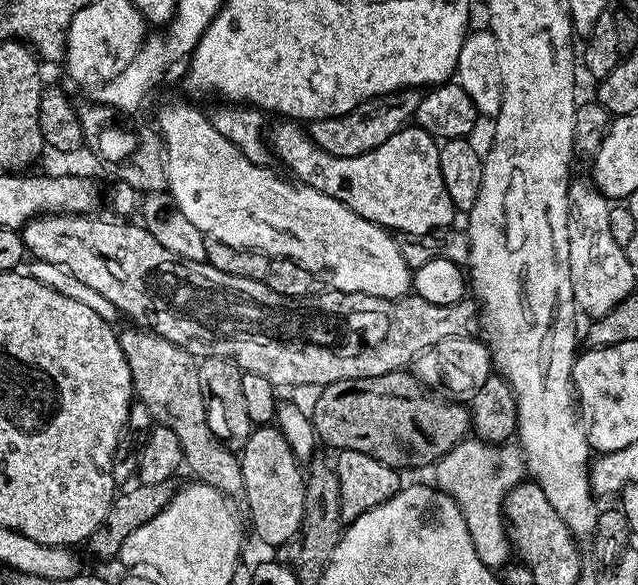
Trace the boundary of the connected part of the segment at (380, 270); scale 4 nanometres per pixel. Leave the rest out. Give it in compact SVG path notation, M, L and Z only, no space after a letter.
M171 102L168 106L161 107L159 110L157 133L163 139L163 160L167 167L167 190L169 191L169 195L171 194L172 200L175 201L174 209L181 216L185 216L194 227L199 228L200 232L206 235L206 237L213 240L222 240L224 244L233 244L233 248L259 250L263 254L271 255L272 258L288 258L289 260L293 260L297 264L301 264L301 268L309 268L309 272L313 272L323 281L324 287L333 290L361 292L365 296L401 298L412 289L412 267L408 266L400 243L398 241L395 243L391 239L394 237L388 231L384 230L382 226L378 226L361 216L357 216L357 212L353 212L348 206L341 204L341 200L333 200L333 196L325 196L325 192L317 192L317 188L309 188L302 184L296 184L286 177L283 179L281 175L274 174L271 168L267 166L253 164L253 160L246 158L236 146L229 144L229 140L225 140L225 136L221 136L221 132L217 132L217 128L213 128L213 124L207 121L202 109L199 111L197 107L186 106L183 102Z

